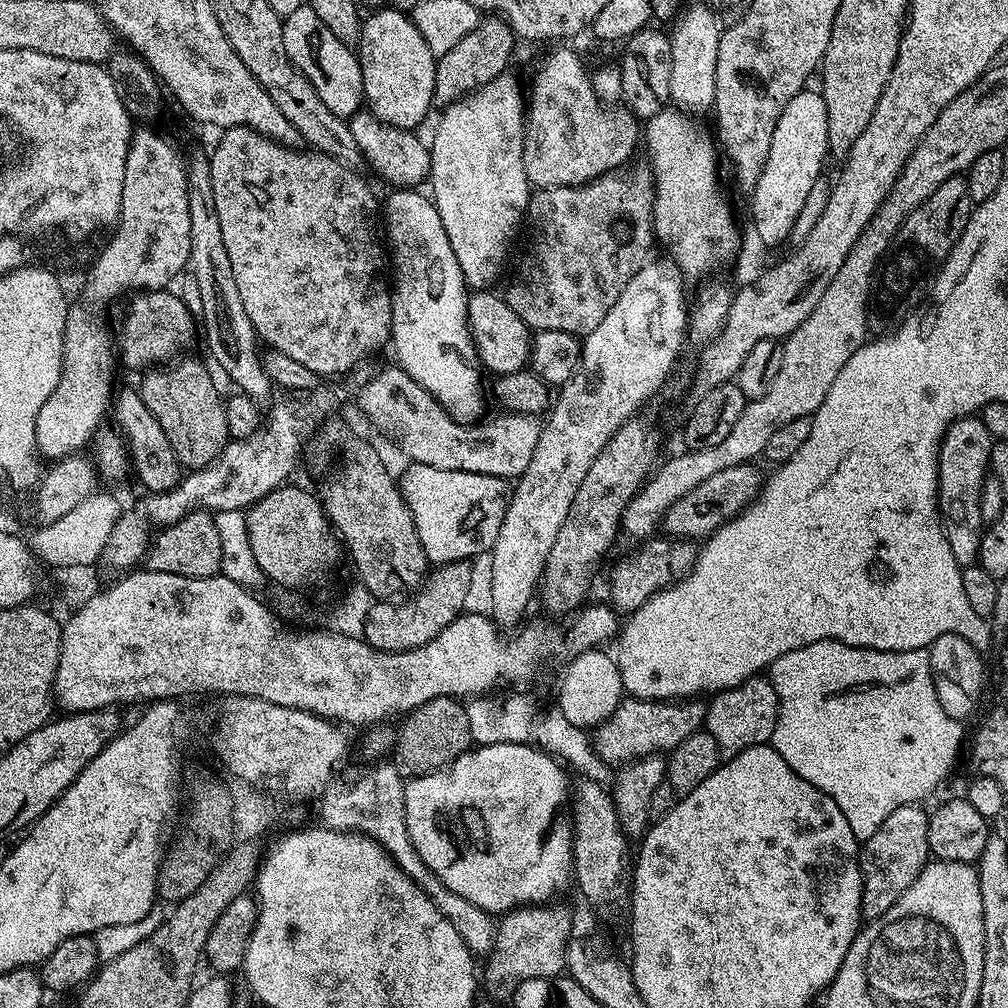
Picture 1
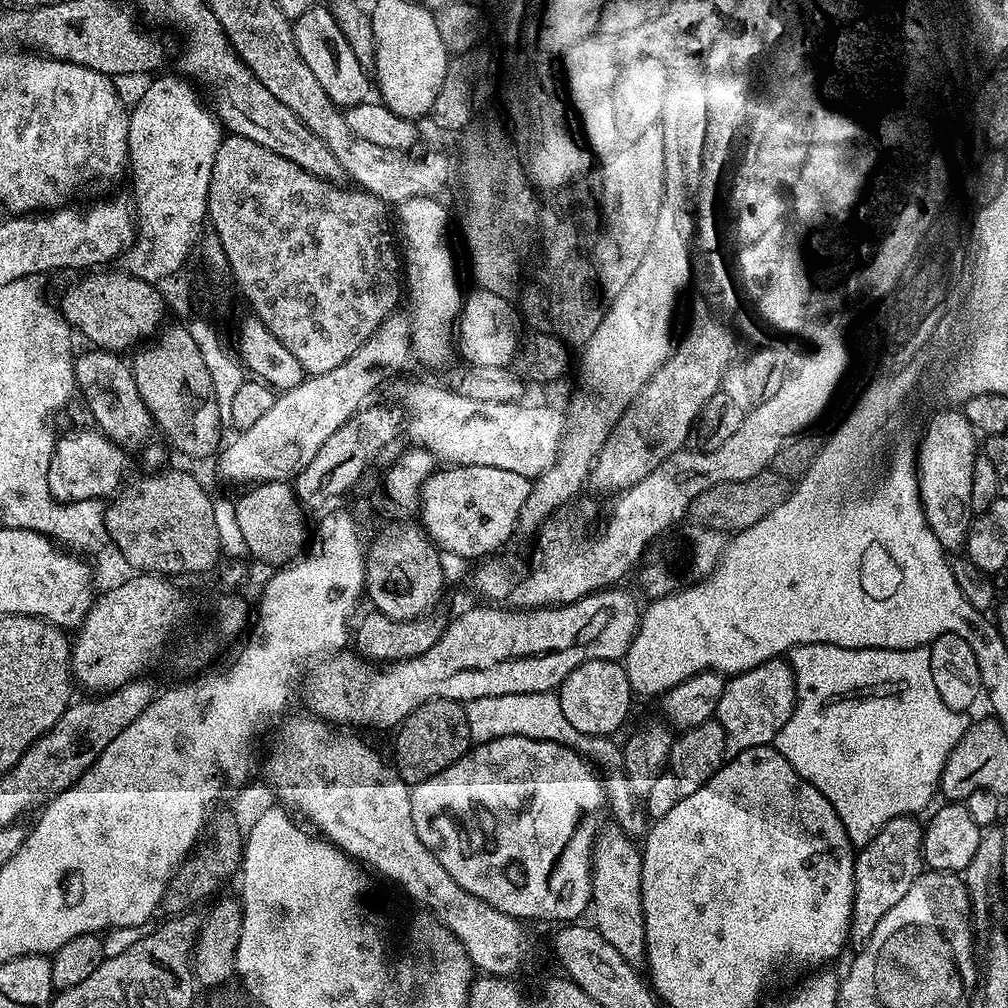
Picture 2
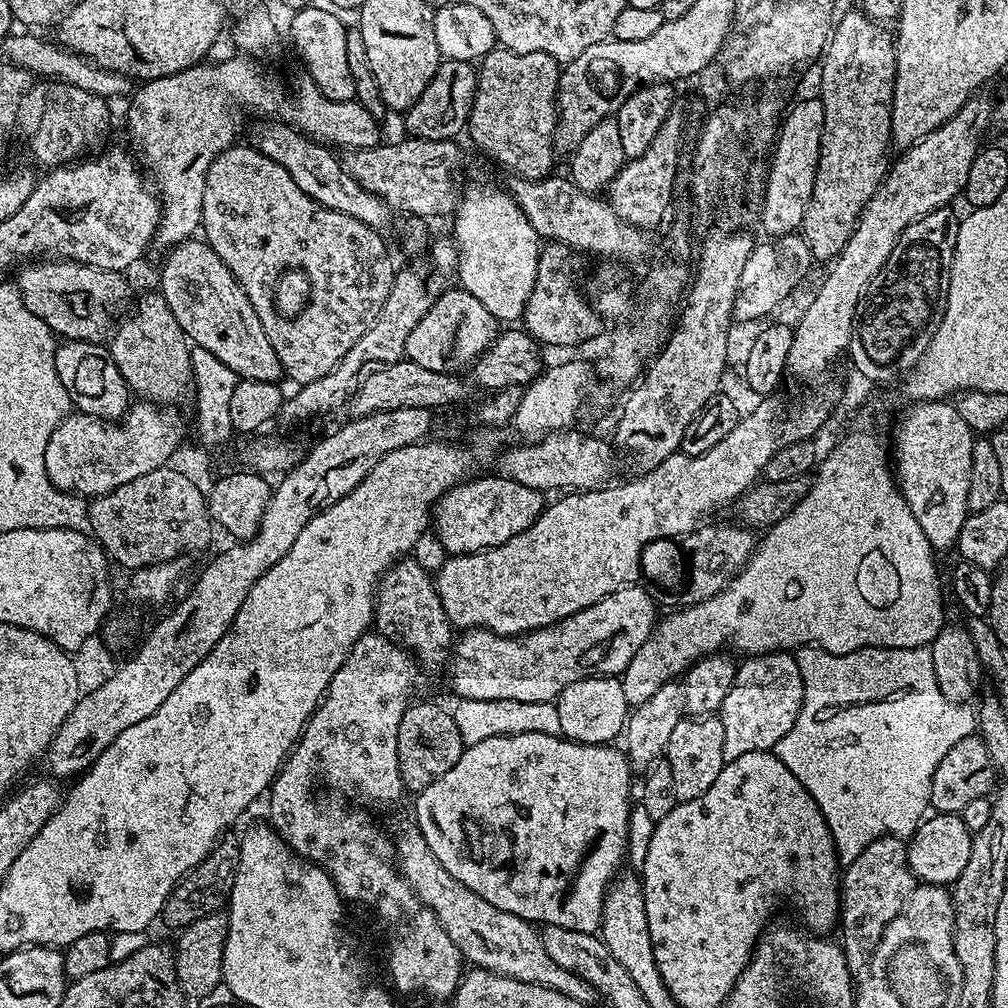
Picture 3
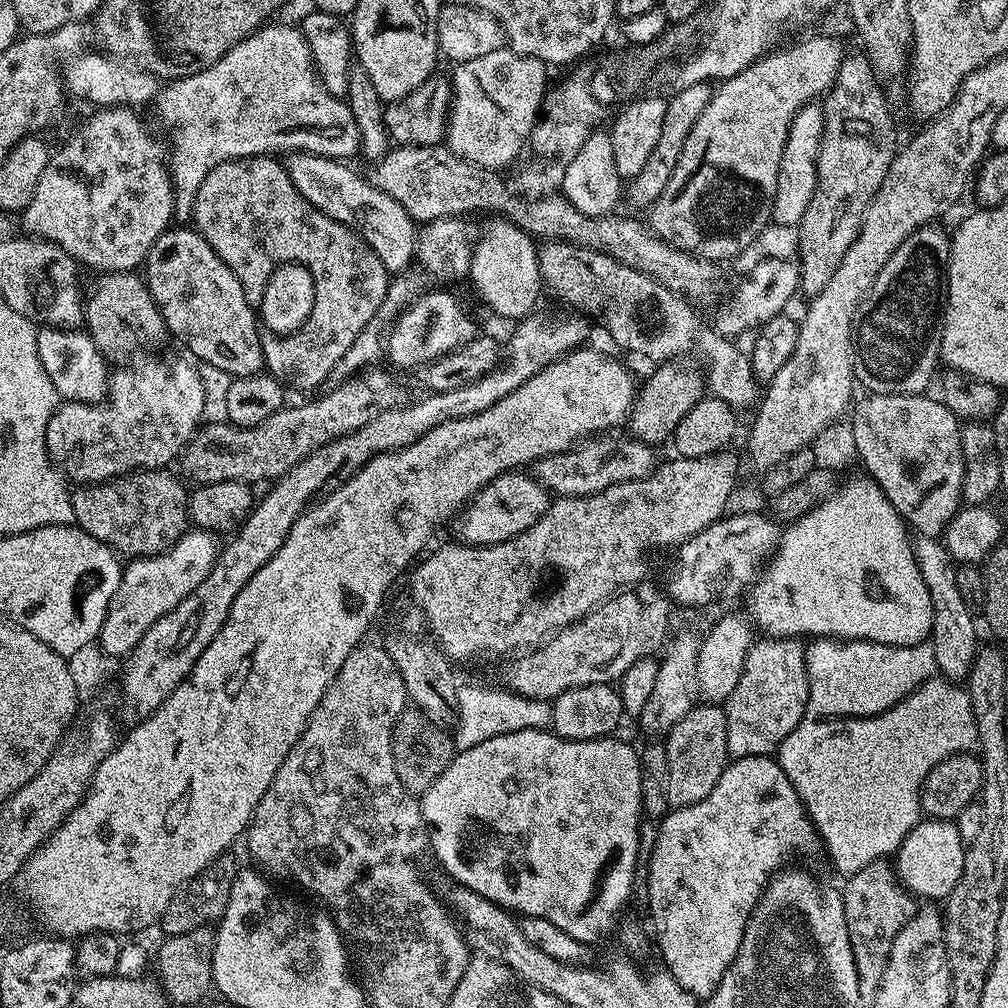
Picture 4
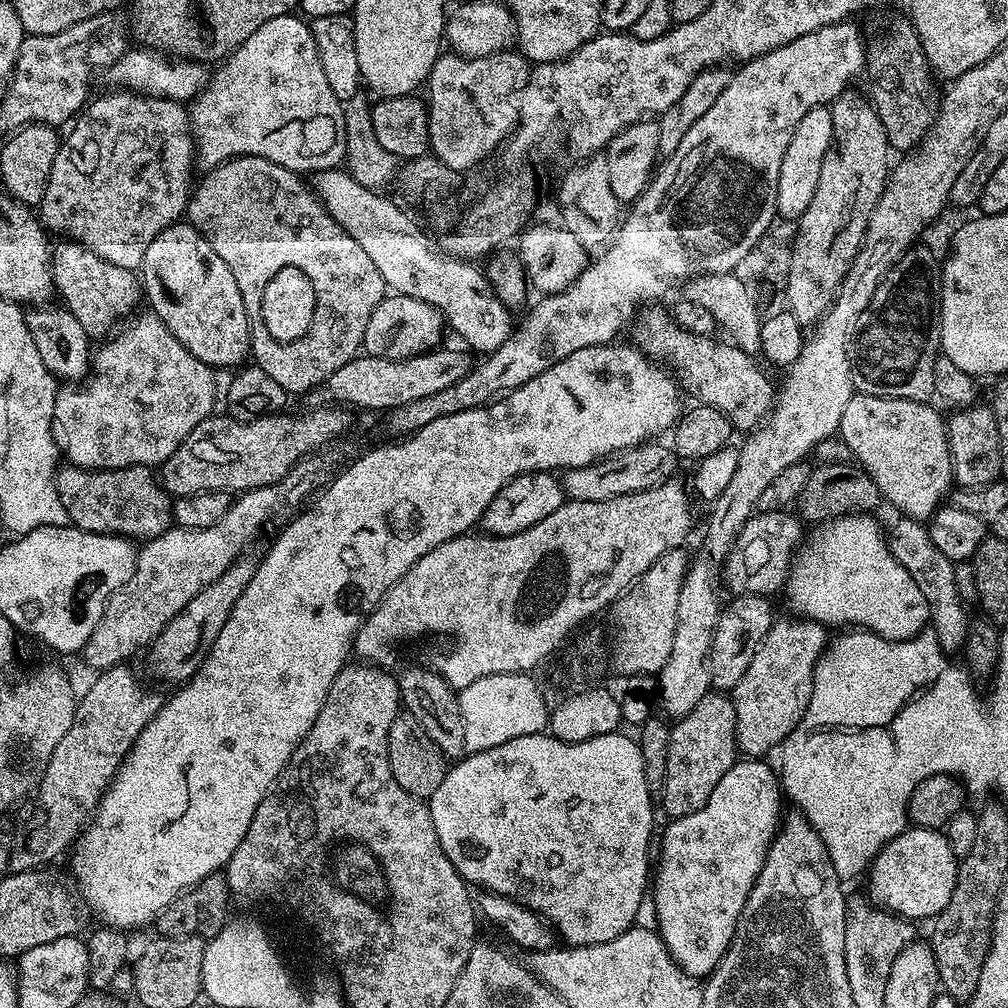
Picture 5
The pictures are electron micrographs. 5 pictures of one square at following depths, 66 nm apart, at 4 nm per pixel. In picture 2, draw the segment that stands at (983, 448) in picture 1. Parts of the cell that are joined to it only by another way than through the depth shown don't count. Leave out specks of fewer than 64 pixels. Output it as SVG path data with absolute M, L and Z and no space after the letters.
M936 410L929 418L928 425L923 425L922 435L918 440L916 453L916 477L920 487L920 505L926 514L926 522L934 532L934 538L943 546L945 552L955 552L968 543L968 527L971 526L974 513L970 500L970 488L974 486L974 464L978 455L978 433L960 410Z

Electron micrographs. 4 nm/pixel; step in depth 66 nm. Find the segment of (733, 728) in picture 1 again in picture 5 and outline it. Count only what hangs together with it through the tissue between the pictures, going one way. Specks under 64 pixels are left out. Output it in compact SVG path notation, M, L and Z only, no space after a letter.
M773 619L766 638L762 638L758 650L754 650L754 658L750 658L750 666L746 666L746 674L738 678L738 686L730 689L736 719L736 747L748 758L764 758L771 748L772 751L779 749L794 726L802 722L802 714L806 714L806 706L810 702L816 663L830 643L829 629L817 620L791 619Z

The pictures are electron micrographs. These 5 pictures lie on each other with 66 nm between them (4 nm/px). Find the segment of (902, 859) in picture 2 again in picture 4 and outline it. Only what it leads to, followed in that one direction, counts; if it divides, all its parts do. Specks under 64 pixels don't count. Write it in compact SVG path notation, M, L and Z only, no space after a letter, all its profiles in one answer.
M884 858L864 866L857 874L847 877L843 884L843 913L859 984L863 991L872 992L879 987L884 976L894 938L901 932L902 926L906 926L906 922L916 916L918 904L909 893L902 890L893 865Z

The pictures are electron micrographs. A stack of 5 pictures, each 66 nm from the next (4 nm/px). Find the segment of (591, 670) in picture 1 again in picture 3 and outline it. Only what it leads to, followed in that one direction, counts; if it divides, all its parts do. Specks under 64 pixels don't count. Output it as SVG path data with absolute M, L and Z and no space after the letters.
M587 676L578 682L570 682L555 701L560 731L578 744L611 745L621 735L628 722L630 705L622 690L622 679L615 676Z

